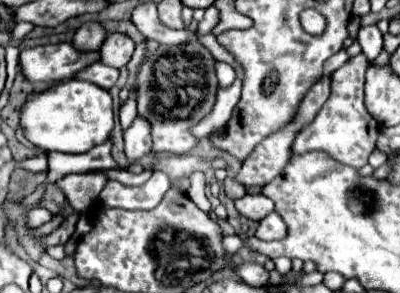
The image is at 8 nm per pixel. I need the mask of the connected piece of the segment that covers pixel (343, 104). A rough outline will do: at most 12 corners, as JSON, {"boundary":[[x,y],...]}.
{"boundary":[[366,57],[332,73],[332,93],[290,155],[326,151],[360,169],[378,121],[364,105]]}

